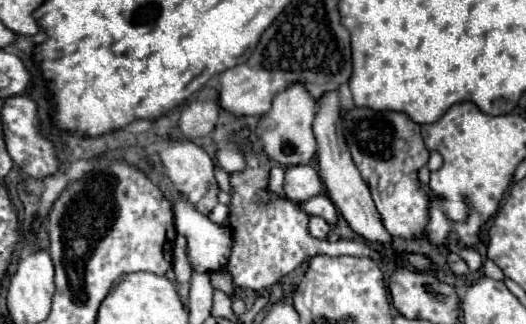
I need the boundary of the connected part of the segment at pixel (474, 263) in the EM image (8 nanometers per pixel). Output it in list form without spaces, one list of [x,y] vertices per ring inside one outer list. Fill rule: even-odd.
[[[461,248],[457,254],[467,262],[467,266],[469,266],[469,270],[471,270],[471,272],[477,272],[477,270],[481,268],[481,264],[483,264],[483,260],[481,260],[479,252],[477,252],[477,250],[473,250],[473,248]]]

